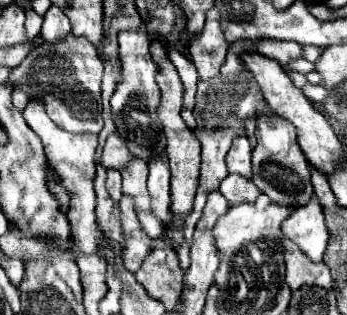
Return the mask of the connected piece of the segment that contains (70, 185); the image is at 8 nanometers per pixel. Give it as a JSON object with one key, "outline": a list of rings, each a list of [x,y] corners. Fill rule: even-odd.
{"outline":[[[28,102],[28,106],[22,112],[26,124],[40,136],[44,144],[44,152],[48,156],[48,162],[52,170],[62,180],[66,192],[70,194],[70,206],[68,206],[68,222],[70,222],[70,234],[74,246],[84,254],[98,254],[100,250],[108,248],[108,240],[104,238],[104,232],[98,226],[96,218],[96,194],[94,194],[94,178],[96,178],[96,146],[98,136],[96,134],[72,134],[62,128],[58,128],[44,112],[44,106],[40,102]]]}

